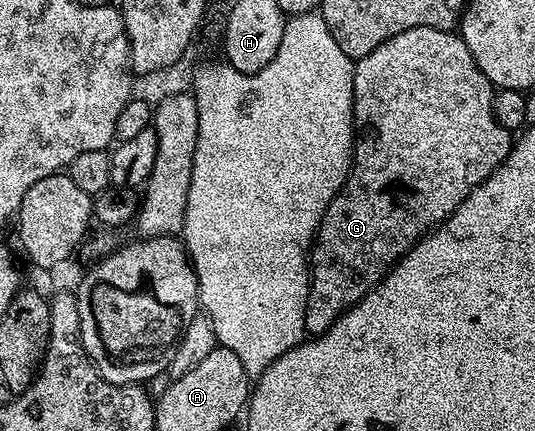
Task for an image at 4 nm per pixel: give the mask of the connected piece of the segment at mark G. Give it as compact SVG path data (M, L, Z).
M416 27L407 29L379 45L379 49L371 49L367 57L356 60L353 68L353 131L349 135L349 144L353 146L353 165L349 178L341 186L341 192L331 201L331 205L325 210L325 215L317 226L317 234L311 248L311 278L309 280L309 304L305 310L305 330L310 336L322 335L336 321L344 311L349 310L376 287L389 268L397 260L403 258L406 253L419 242L422 237L428 235L430 230L442 223L461 202L474 191L477 186L488 177L489 174L500 165L513 148L515 142L511 132L499 125L499 121L493 115L493 97L495 88L475 65L471 57L471 49L462 41L460 34L443 29L431 29L430 27Z

